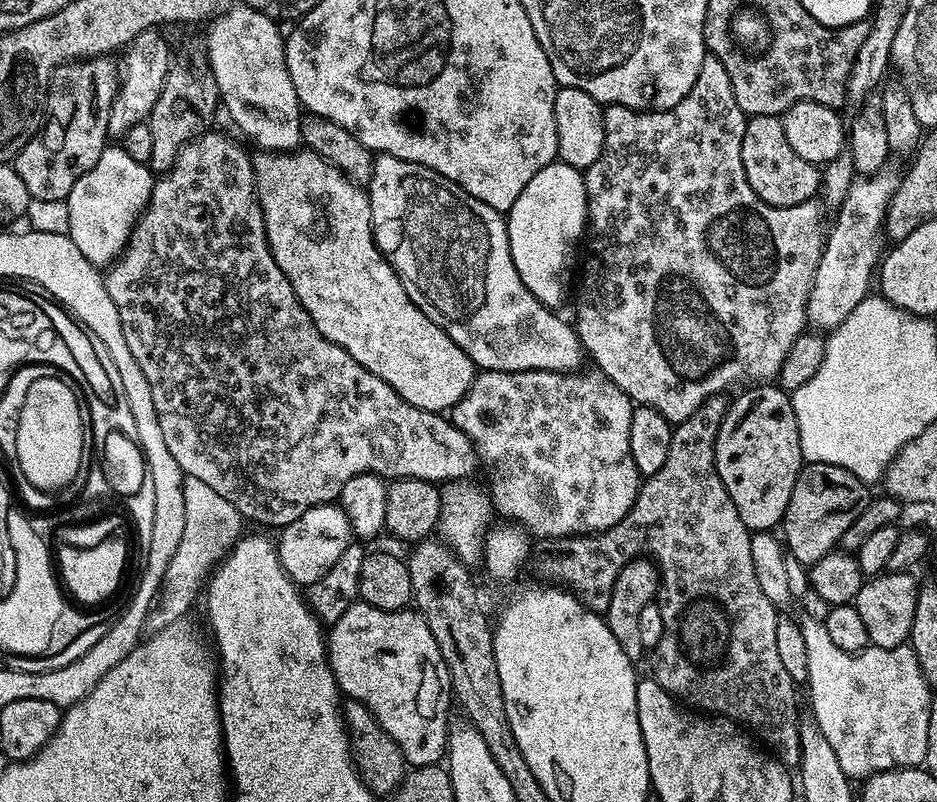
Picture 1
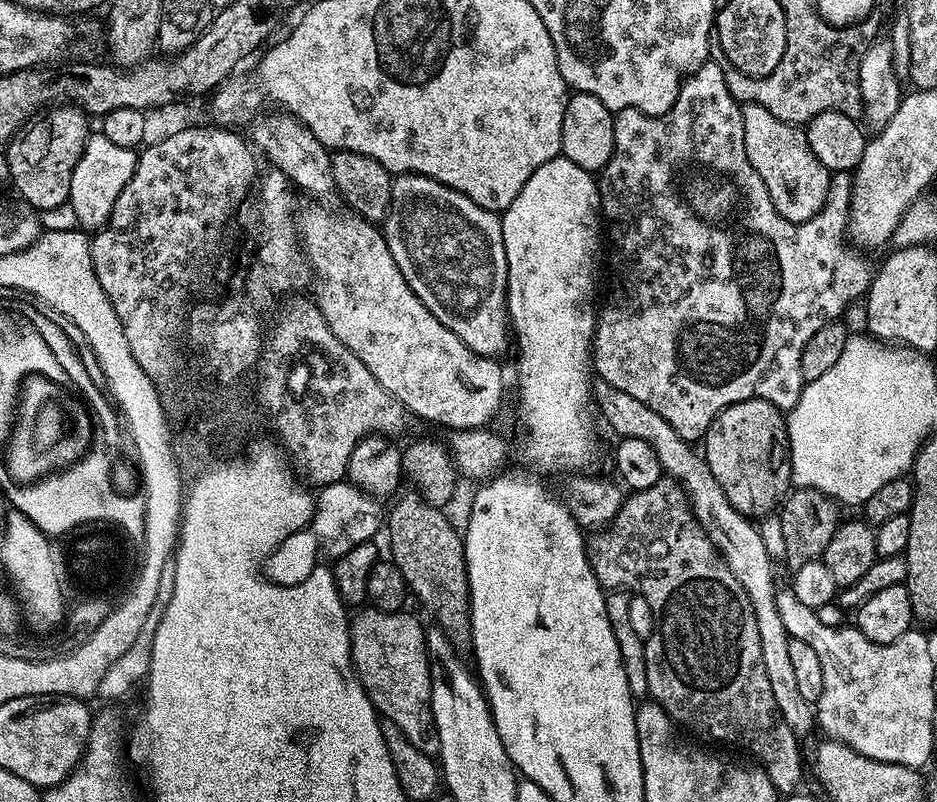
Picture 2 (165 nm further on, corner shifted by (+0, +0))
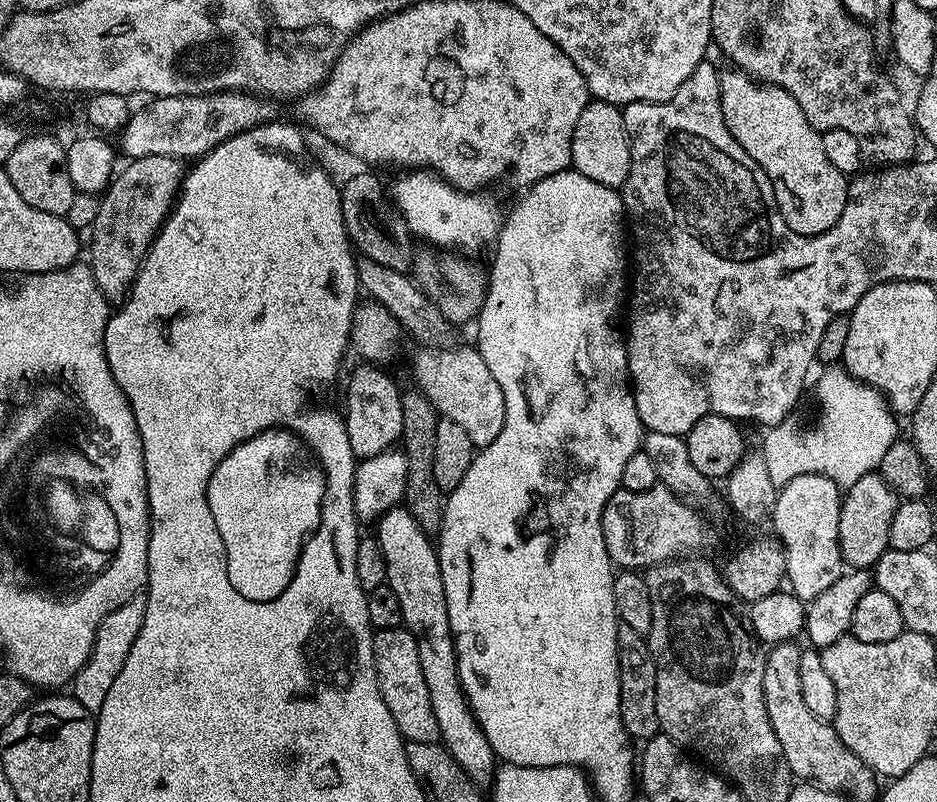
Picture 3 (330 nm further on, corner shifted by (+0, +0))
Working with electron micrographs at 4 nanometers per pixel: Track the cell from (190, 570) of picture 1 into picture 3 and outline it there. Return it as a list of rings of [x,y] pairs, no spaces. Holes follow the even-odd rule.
[[[141,594],[130,598],[118,610],[106,614],[96,631],[94,646],[90,650],[90,658],[70,681],[70,694],[84,709],[90,713],[97,713],[106,702],[106,693],[110,686],[114,686],[114,678],[122,670],[122,662],[126,662],[126,654],[130,654],[130,646],[134,646],[134,638],[138,638],[138,630],[142,630],[142,618],[146,618],[147,595]]]

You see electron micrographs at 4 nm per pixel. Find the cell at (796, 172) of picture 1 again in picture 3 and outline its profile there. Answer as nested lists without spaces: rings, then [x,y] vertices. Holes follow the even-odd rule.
[[[735,66],[729,69],[729,72],[720,72],[722,118],[730,134],[734,134],[738,146],[742,146],[742,150],[746,150],[746,154],[750,154],[750,158],[754,158],[756,165],[766,174],[786,226],[803,236],[817,236],[830,230],[830,226],[834,226],[834,222],[842,218],[842,210],[848,201],[850,180],[845,173],[834,170],[830,158],[826,158],[826,149],[822,147],[822,133],[810,126],[806,114],[802,114],[802,106],[798,106],[798,102],[794,102],[794,98],[786,90],[753,80],[747,72],[742,72]]]

